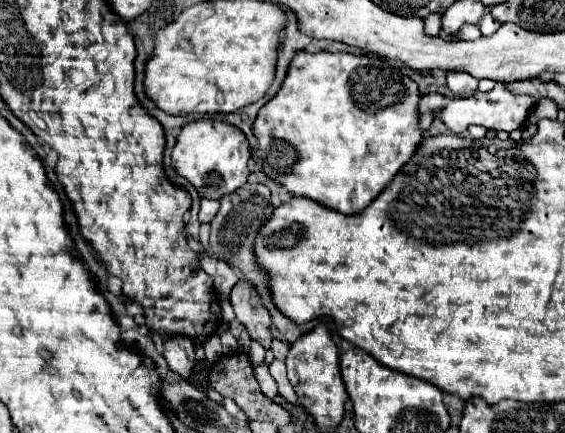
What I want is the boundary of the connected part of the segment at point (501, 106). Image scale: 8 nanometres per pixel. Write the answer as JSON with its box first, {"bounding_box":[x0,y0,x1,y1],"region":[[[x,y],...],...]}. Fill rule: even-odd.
{"bounding_box":[439,82,535,134],"region":[[[497,82],[495,88],[491,92],[477,92],[475,96],[471,98],[455,98],[455,100],[449,100],[445,104],[445,108],[441,110],[439,118],[445,122],[445,126],[455,132],[455,134],[461,134],[465,132],[471,124],[481,124],[485,126],[487,130],[505,130],[505,132],[513,132],[517,128],[523,126],[523,122],[527,120],[531,108],[535,104],[535,98],[531,96],[519,96],[519,94],[511,94],[503,82]]]}

